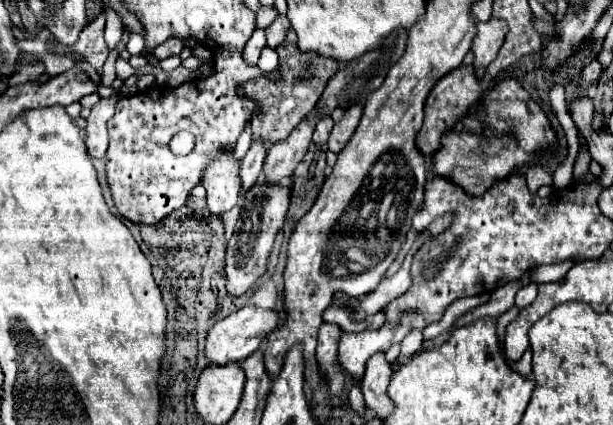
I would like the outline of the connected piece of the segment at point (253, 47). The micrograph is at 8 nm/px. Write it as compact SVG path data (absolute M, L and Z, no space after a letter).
M257 29L257 31L251 35L251 39L247 41L247 47L245 47L245 55L243 55L243 57L245 57L249 63L257 63L263 47L267 47L267 37L265 37L265 31L263 31L263 29Z

